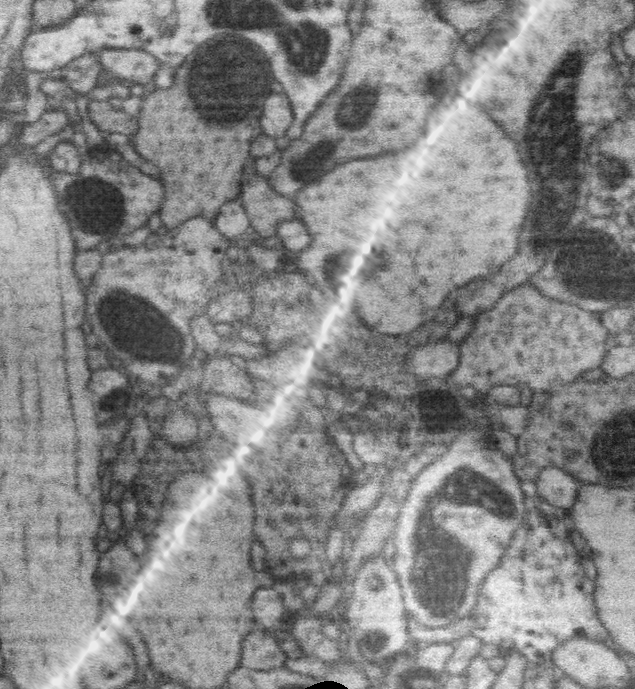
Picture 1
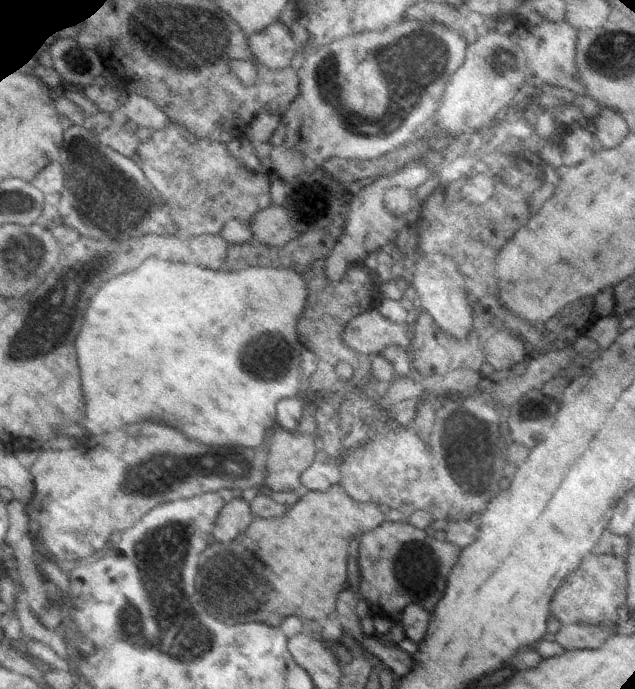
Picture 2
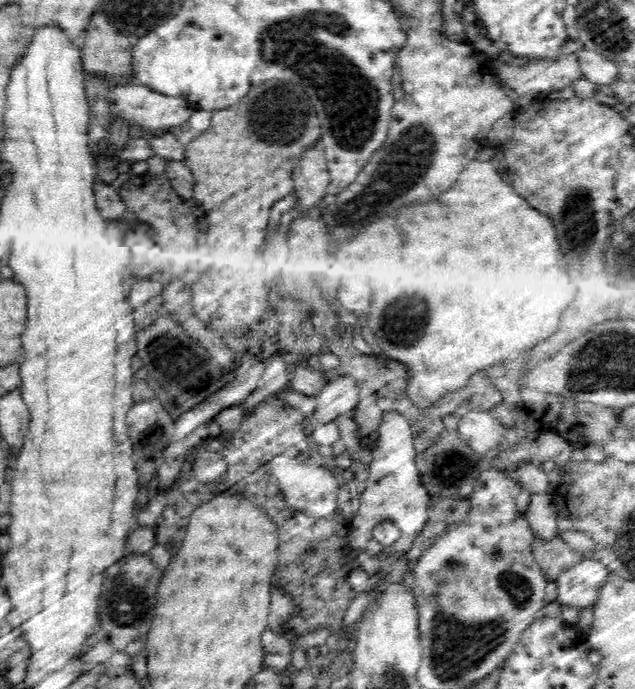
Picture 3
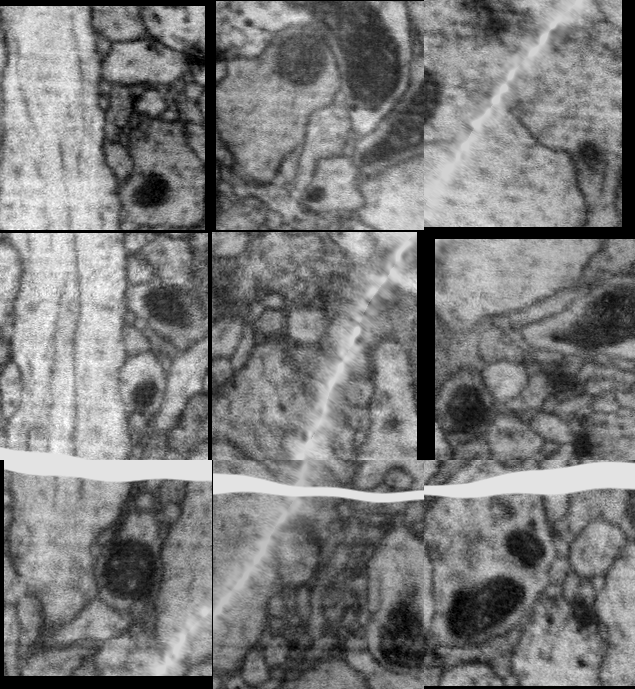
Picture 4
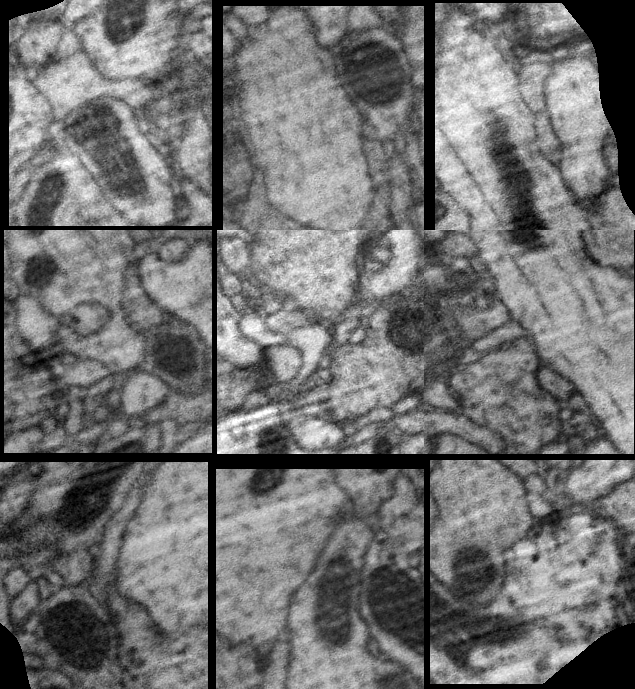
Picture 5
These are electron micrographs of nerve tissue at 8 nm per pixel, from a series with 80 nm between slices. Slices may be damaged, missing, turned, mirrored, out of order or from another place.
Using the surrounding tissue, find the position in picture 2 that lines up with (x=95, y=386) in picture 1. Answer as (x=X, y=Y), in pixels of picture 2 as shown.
(x=542, y=433)

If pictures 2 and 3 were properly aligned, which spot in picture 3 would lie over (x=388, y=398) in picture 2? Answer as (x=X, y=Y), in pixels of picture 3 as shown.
(x=276, y=366)

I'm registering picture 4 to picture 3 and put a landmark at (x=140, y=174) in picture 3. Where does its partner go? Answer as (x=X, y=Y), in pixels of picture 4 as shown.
(x=146, y=128)

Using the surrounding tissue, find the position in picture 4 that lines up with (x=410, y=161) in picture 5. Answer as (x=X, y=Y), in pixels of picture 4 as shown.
(x=138, y=451)

